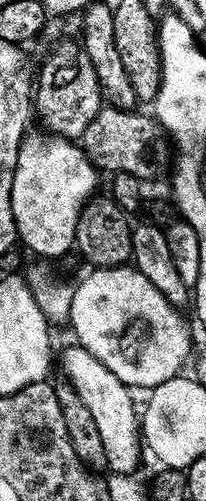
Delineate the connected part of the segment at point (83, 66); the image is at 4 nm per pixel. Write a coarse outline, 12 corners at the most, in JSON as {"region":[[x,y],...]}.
{"region":[[79,41],[58,43],[34,82],[49,135],[83,139],[102,109]]}

